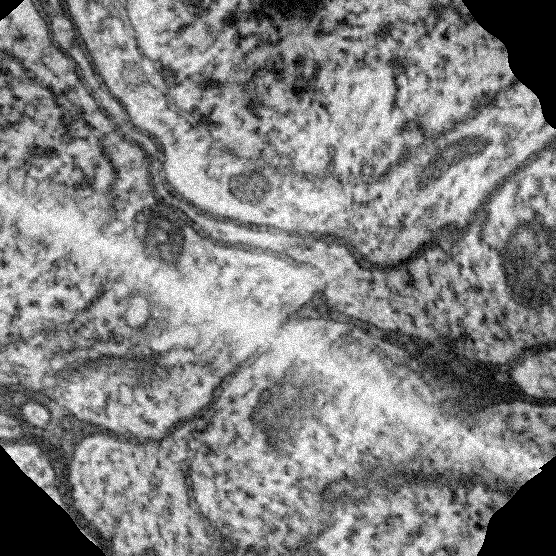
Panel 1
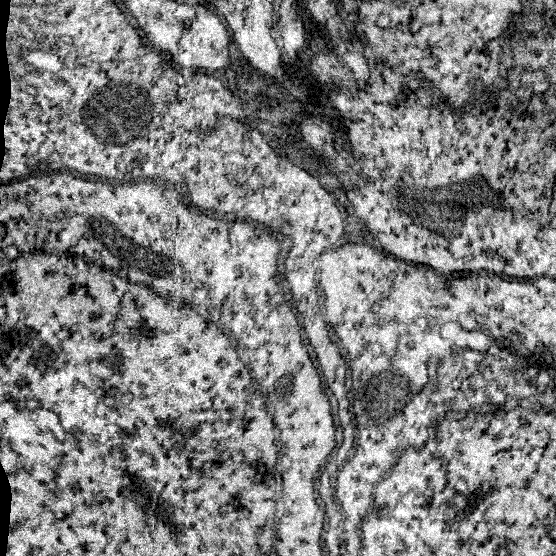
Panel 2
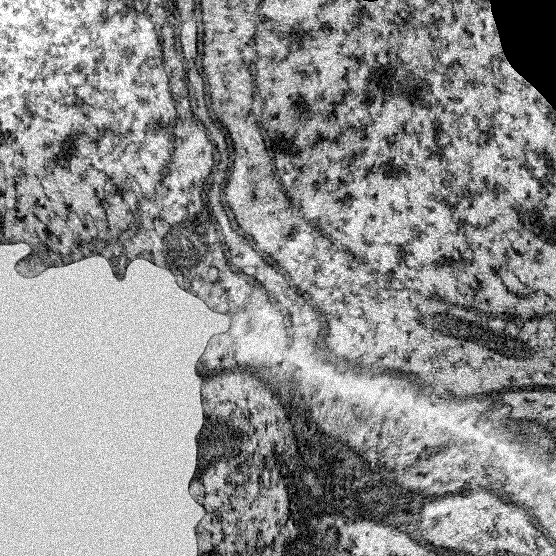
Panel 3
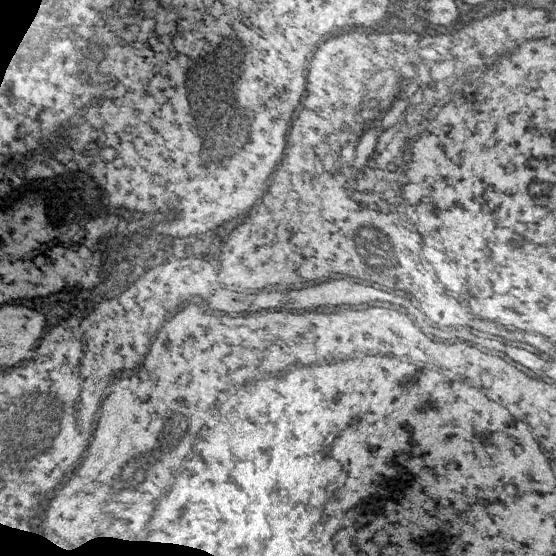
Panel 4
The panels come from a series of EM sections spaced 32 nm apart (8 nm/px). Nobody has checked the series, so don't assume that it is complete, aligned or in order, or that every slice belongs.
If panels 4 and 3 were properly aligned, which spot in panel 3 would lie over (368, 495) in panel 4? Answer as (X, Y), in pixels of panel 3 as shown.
(403, 96)

